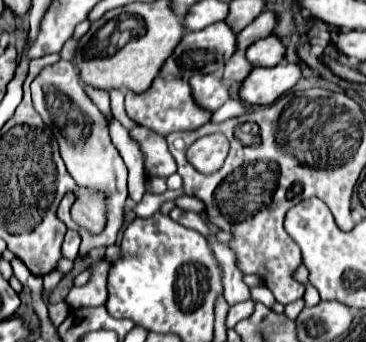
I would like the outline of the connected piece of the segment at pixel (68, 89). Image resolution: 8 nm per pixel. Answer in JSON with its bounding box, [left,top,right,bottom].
[31,61,127,257]

